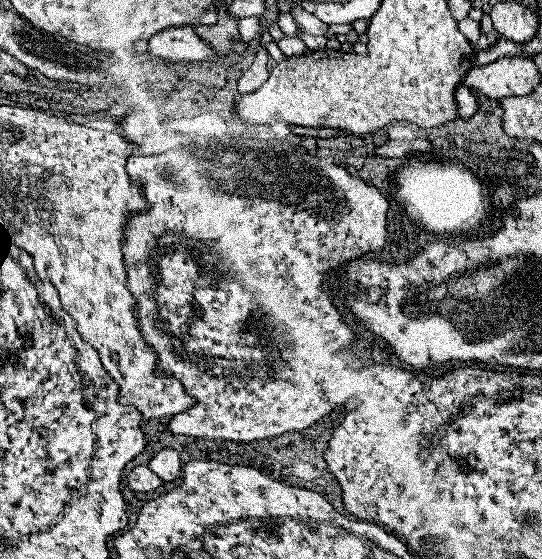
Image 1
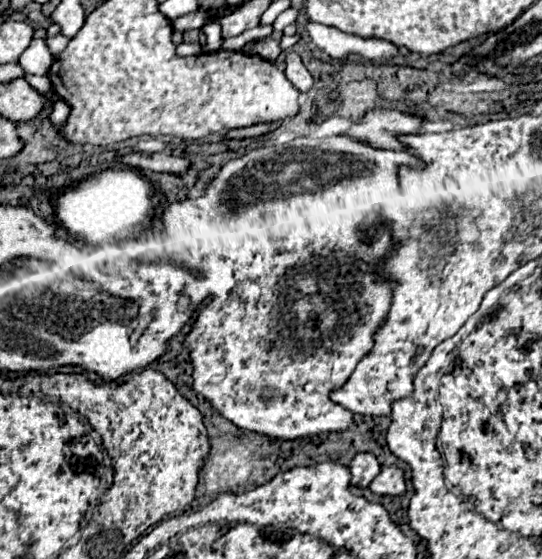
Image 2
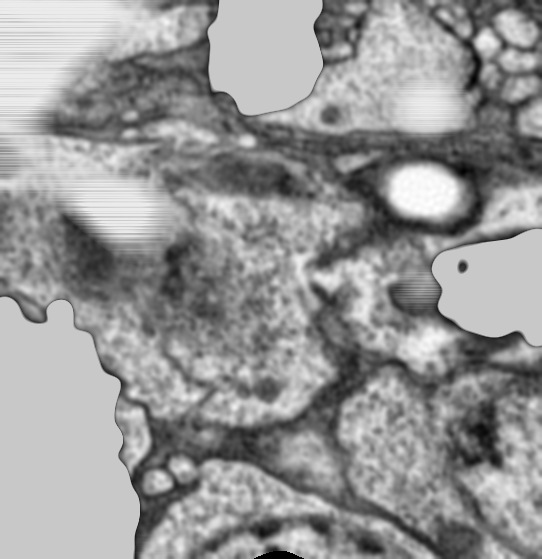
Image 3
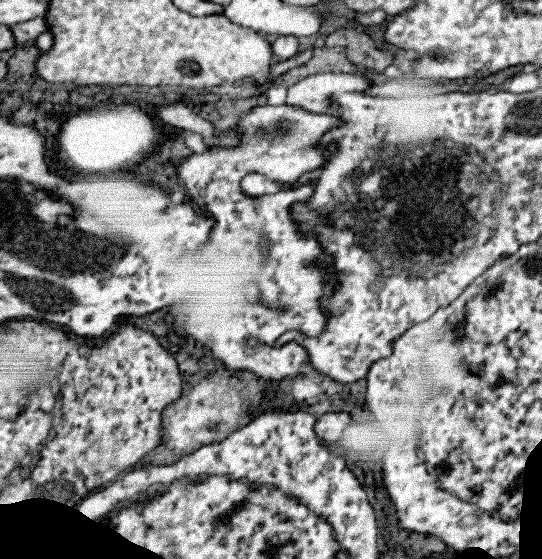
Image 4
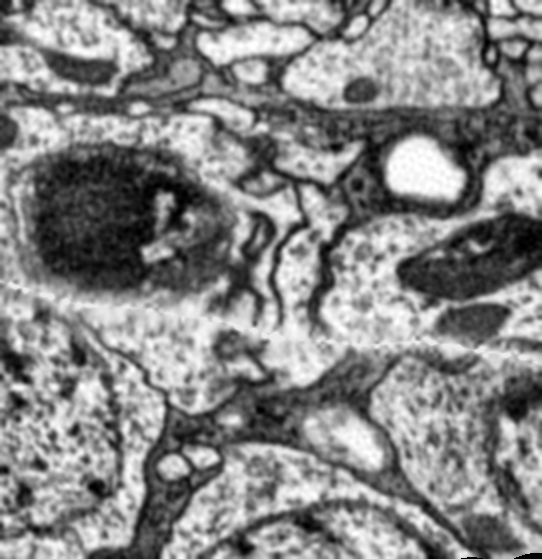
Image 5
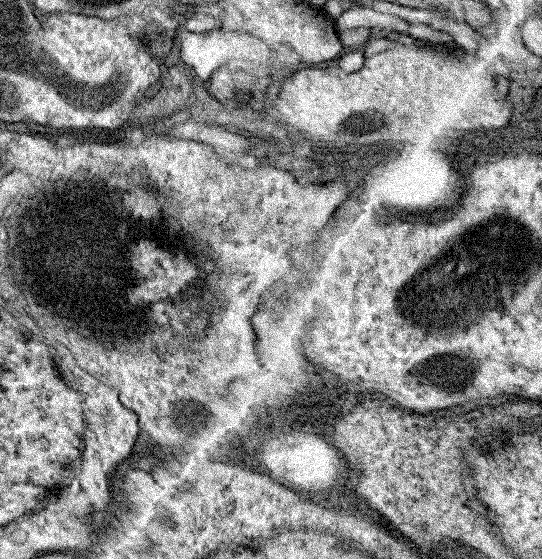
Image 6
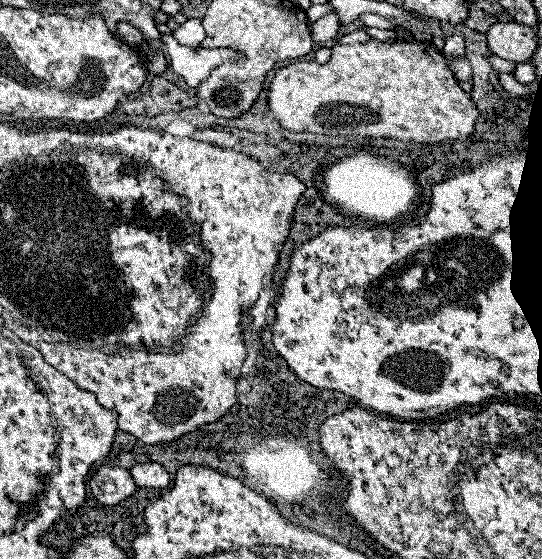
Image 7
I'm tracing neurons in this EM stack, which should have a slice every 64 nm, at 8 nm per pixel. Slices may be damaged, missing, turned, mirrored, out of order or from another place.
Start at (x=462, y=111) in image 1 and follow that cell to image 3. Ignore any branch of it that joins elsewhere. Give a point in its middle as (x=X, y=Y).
(x=474, y=95)

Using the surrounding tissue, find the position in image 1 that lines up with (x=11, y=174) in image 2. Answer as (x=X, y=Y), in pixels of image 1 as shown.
(x=522, y=153)

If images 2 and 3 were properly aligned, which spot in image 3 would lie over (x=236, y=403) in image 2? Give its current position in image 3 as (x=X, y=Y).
(x=299, y=396)

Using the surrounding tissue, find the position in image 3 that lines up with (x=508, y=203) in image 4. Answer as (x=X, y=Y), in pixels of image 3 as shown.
(x=13, y=244)

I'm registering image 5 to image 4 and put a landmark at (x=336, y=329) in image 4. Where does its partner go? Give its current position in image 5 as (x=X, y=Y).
(x=197, y=355)

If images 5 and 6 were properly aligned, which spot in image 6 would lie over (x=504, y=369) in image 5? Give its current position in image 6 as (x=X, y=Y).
(x=469, y=417)

